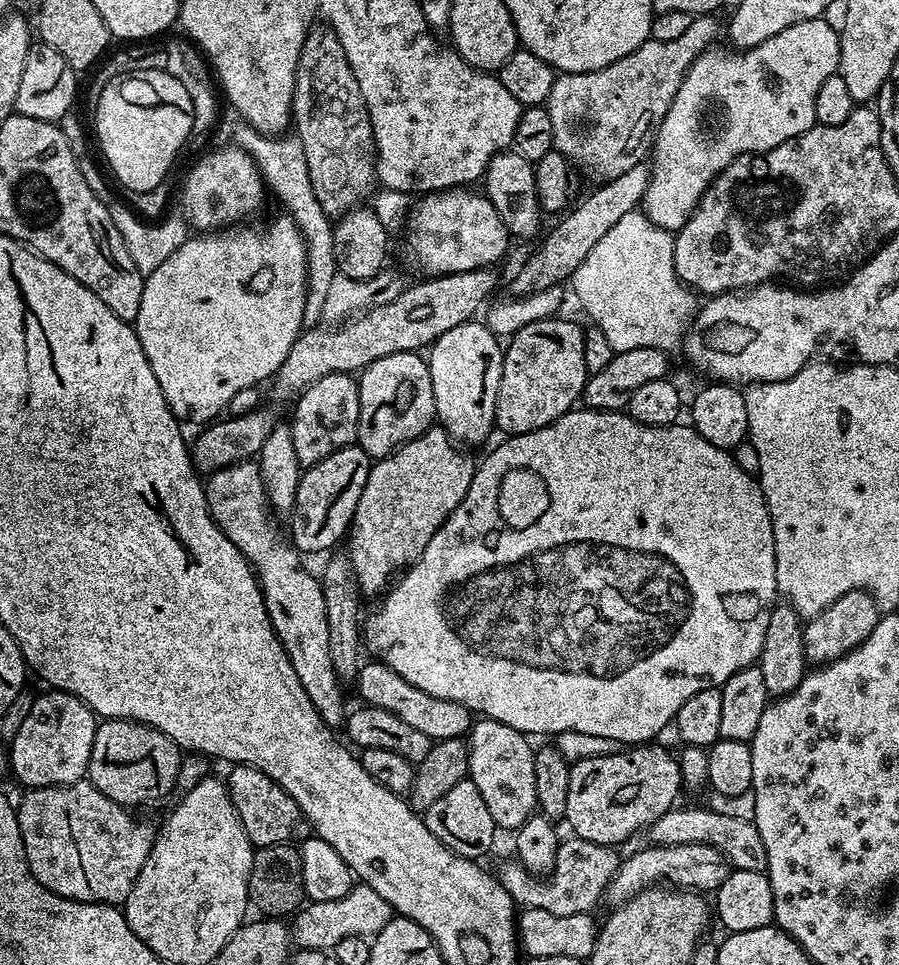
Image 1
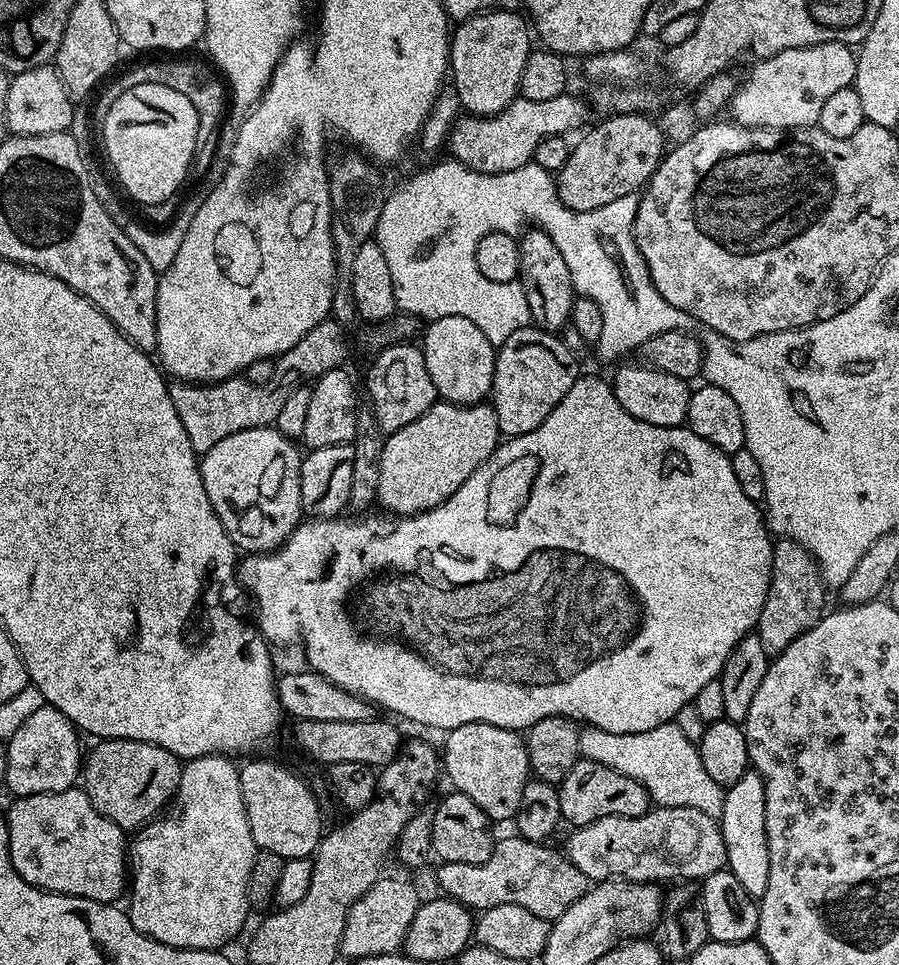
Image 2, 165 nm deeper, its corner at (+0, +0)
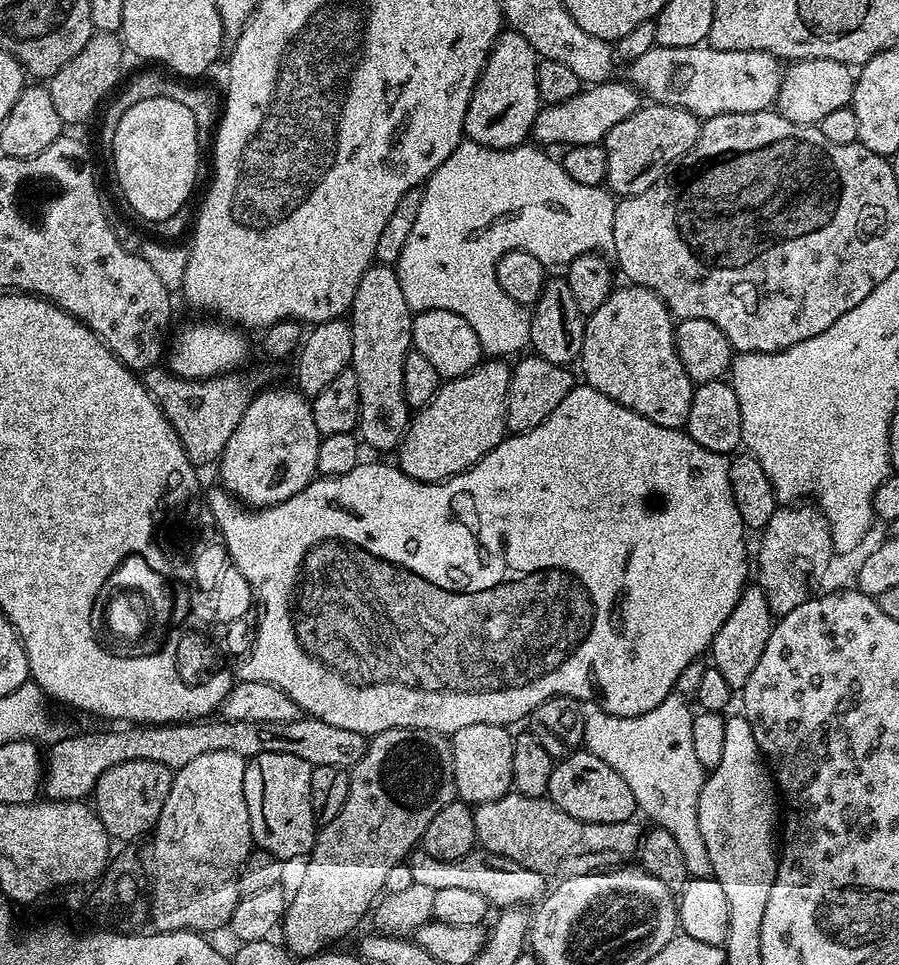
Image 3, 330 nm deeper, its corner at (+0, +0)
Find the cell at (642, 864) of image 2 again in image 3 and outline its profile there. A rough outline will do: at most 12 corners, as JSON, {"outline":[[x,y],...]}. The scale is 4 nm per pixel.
{"outline":[[513,790],[474,808],[477,845],[546,878],[615,868],[642,828],[582,822]]}

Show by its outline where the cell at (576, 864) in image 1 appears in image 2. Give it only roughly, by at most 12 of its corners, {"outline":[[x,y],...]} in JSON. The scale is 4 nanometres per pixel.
{"outline":[[497,839],[481,864],[441,863],[445,897],[549,922],[587,894],[563,851]]}

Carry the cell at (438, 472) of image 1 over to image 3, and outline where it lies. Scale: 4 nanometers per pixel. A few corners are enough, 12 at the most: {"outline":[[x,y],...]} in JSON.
{"outline":[[488,358],[409,419],[398,467],[423,484],[506,435],[512,368]]}

